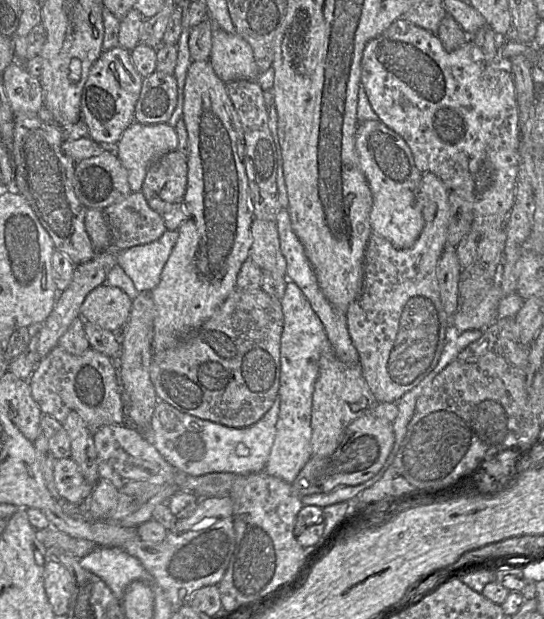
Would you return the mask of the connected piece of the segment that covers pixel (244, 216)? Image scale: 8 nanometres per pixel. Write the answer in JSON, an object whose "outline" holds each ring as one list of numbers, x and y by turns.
{"outline":[[209,60,192,61,185,78,184,84,184,102,182,119,185,122,188,135,188,155,187,155,187,185,183,197,183,206,185,210,185,219,177,229,178,239,171,250,169,258,162,270,158,285,151,290,152,297,156,307,154,319,153,340,152,340,152,356,156,352,173,347,182,334,185,334,190,329,194,329,202,325,208,320,218,308,222,305,225,299,237,288,236,279,240,268,245,260,250,258,250,248,252,244,251,224,253,221,253,206,247,182,245,171,245,142,242,126,239,116,235,111,233,104,228,96,226,84,216,75]]}

